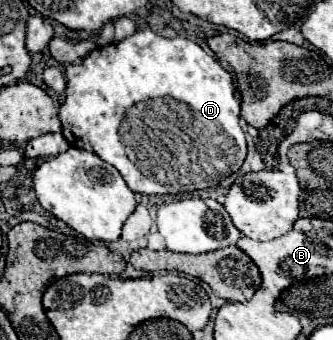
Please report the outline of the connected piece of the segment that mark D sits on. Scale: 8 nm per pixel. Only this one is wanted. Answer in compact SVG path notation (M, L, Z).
M138 30L132 36L128 36L122 42L106 44L96 50L92 50L84 60L78 64L66 66L66 98L60 104L58 110L60 122L62 122L62 134L68 140L70 146L90 150L96 156L100 156L104 162L118 168L118 172L124 176L128 188L138 194L180 194L180 192L192 192L192 190L204 190L210 186L220 184L230 174L236 174L246 158L246 138L238 124L240 120L240 102L234 96L234 80L232 74L210 54L206 54L196 42L188 38L164 38L154 34L152 30Z

